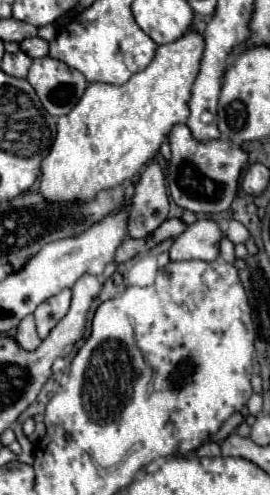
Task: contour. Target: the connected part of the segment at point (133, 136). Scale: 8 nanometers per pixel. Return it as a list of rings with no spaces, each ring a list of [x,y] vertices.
[[[190,29],[180,39],[158,45],[150,65],[144,71],[134,73],[124,85],[90,83],[78,105],[68,115],[58,117],[58,135],[48,157],[42,161],[40,193],[48,201],[86,201],[86,197],[94,197],[98,189],[110,189],[114,185],[122,185],[122,181],[130,181],[140,167],[160,151],[166,133],[174,125],[188,121],[188,99],[200,69],[202,51],[204,37],[196,29]]]

